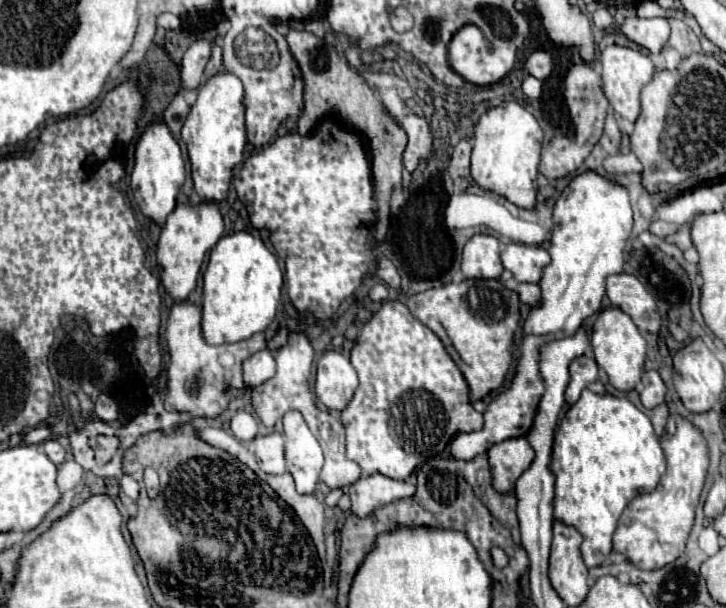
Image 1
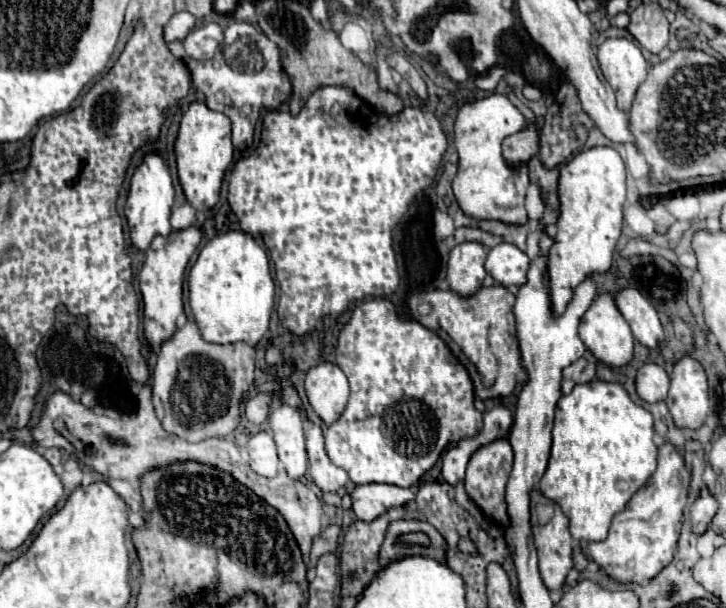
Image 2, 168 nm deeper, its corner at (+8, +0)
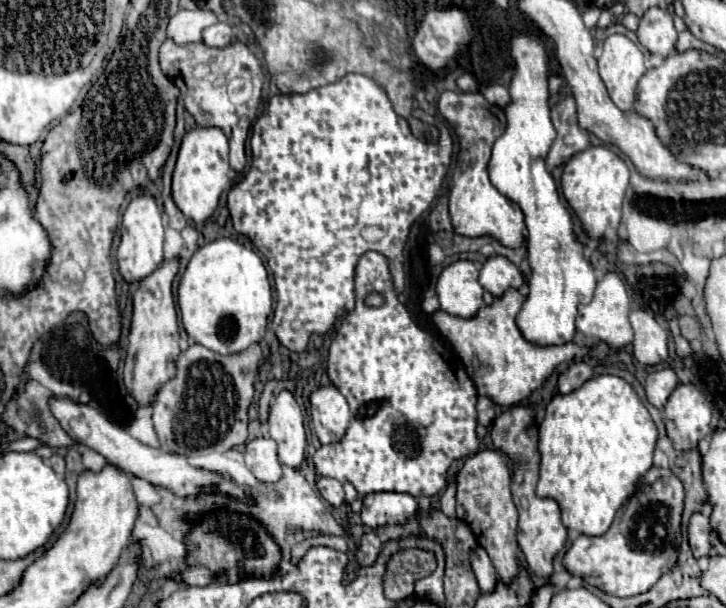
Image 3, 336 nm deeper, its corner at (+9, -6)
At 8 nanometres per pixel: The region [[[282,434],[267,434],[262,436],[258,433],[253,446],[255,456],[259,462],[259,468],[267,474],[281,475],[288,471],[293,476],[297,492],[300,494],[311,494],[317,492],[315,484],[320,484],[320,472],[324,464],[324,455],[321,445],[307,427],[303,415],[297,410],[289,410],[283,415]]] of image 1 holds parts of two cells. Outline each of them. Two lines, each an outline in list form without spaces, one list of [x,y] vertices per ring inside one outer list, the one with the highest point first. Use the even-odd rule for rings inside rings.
[[[289,410],[283,415],[282,422],[287,471],[293,476],[298,493],[315,493],[315,484],[320,484],[320,472],[324,464],[321,445],[299,411]]]
[[[258,433],[254,439],[253,446],[255,446],[255,456],[259,462],[259,468],[267,474],[284,474],[287,468],[282,434],[262,436]]]

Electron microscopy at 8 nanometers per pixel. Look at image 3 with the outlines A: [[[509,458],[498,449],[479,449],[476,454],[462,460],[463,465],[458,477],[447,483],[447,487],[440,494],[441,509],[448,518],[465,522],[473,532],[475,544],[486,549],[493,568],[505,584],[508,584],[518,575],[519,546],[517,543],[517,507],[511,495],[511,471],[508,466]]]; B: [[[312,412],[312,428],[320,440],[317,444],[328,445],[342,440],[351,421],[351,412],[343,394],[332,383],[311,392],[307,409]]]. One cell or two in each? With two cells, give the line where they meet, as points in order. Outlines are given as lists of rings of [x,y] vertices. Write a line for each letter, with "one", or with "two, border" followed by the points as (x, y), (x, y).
A: two, border (453, 478), (455, 481), (454, 497), (457, 519)
B: one

